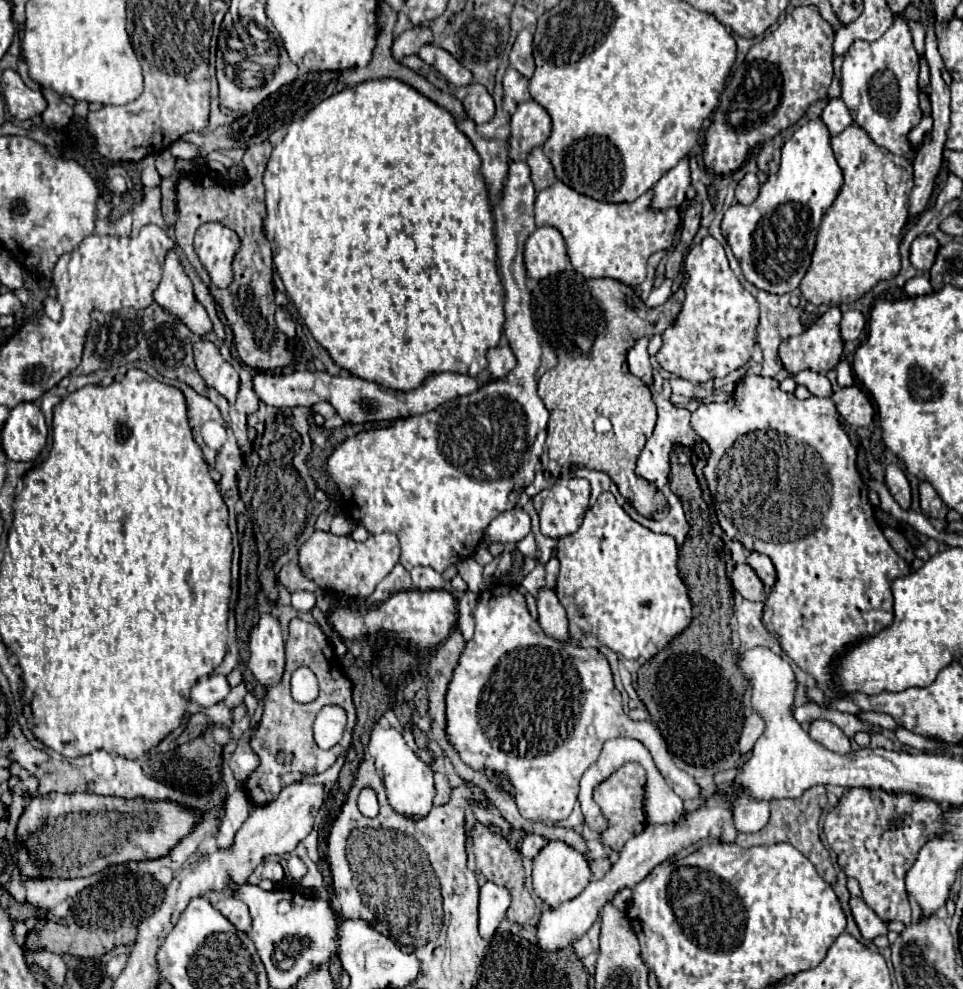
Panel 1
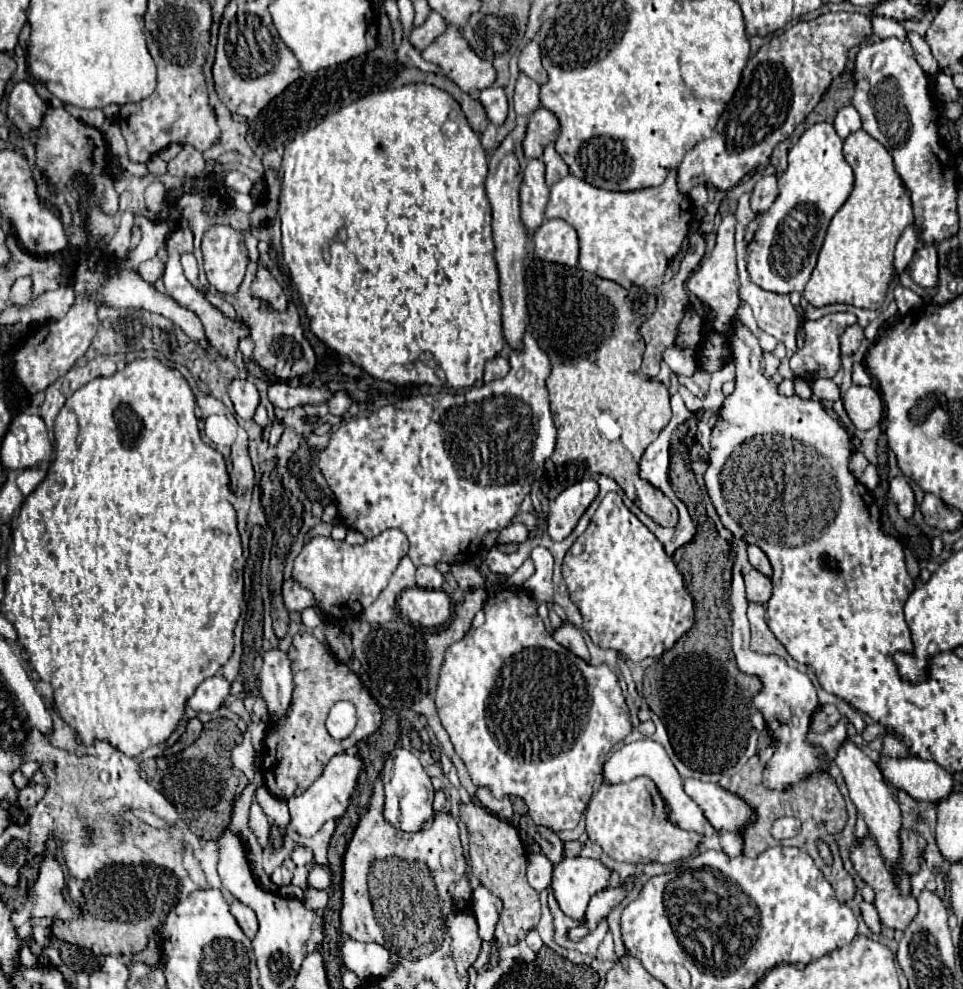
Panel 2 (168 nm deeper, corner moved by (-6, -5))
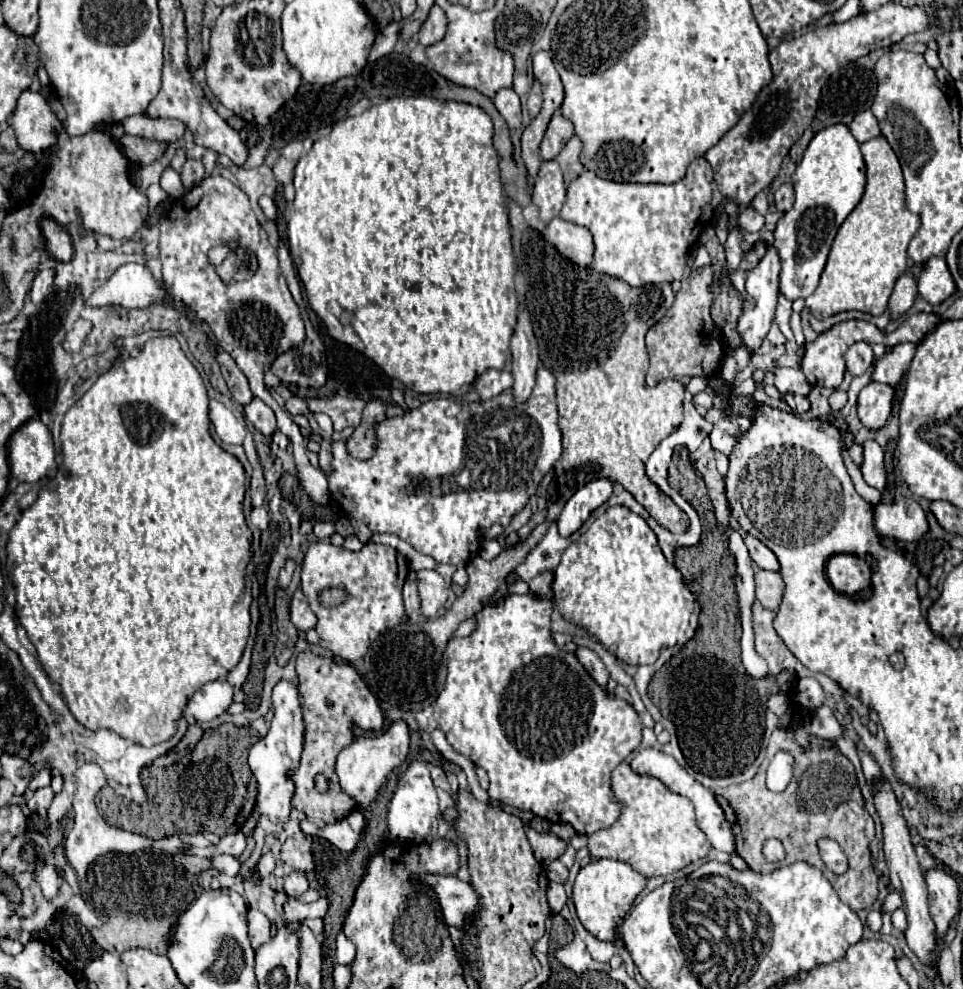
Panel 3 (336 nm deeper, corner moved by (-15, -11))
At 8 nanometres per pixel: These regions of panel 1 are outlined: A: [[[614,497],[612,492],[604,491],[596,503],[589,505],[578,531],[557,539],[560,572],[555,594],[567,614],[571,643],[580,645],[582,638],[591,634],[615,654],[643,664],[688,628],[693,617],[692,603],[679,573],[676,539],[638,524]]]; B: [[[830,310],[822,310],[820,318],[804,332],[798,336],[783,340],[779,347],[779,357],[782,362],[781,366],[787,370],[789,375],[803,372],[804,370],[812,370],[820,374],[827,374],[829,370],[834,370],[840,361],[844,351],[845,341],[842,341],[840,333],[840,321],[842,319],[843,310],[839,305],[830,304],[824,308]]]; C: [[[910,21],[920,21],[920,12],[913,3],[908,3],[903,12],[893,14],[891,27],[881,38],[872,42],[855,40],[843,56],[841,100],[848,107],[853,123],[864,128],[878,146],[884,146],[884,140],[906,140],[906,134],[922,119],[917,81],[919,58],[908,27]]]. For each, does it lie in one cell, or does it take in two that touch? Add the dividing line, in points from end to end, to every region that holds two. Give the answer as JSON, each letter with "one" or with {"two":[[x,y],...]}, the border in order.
{"A":"one","B":"one","C":"one"}

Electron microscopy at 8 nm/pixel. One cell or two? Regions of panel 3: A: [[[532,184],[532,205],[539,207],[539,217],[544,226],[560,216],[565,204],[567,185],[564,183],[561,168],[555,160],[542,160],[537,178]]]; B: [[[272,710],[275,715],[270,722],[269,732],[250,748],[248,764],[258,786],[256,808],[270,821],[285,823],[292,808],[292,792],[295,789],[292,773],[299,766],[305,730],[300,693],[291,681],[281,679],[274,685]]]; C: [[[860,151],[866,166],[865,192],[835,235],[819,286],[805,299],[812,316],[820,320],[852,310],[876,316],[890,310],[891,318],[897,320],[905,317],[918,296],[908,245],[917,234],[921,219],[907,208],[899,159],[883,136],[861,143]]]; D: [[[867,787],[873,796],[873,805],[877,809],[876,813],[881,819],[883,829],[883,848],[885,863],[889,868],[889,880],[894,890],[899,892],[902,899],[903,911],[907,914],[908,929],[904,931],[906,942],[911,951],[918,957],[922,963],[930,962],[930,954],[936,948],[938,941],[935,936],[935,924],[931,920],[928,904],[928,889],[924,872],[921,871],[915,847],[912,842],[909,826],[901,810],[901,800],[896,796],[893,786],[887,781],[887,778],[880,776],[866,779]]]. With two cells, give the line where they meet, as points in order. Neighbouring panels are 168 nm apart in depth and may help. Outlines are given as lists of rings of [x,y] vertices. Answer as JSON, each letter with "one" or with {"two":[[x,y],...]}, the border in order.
{"A":"one","B":"one","C":{"two":[[910,269],[906,269],[895,280],[893,290],[888,298],[888,309]]},"D":"one"}

